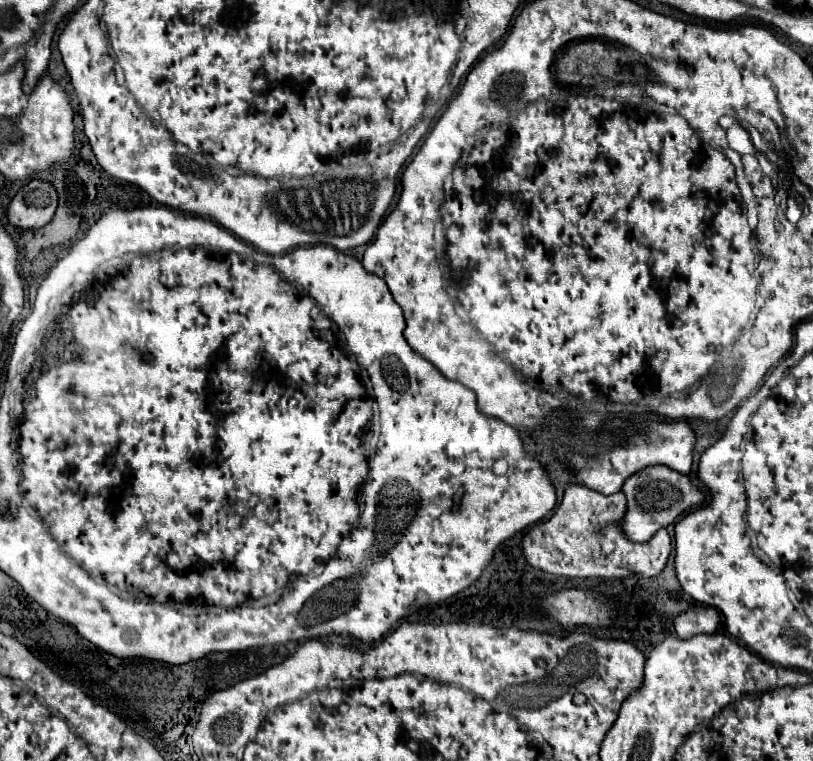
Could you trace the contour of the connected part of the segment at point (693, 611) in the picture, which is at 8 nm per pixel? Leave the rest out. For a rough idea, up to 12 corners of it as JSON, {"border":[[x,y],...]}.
{"border":[[694,606],[674,620],[678,638],[714,634],[720,614]]}

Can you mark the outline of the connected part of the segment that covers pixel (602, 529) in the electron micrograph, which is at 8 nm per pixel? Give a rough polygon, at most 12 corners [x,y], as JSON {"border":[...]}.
{"border":[[568,486],[522,542],[568,578],[656,576],[670,556],[622,530],[626,496]]}

